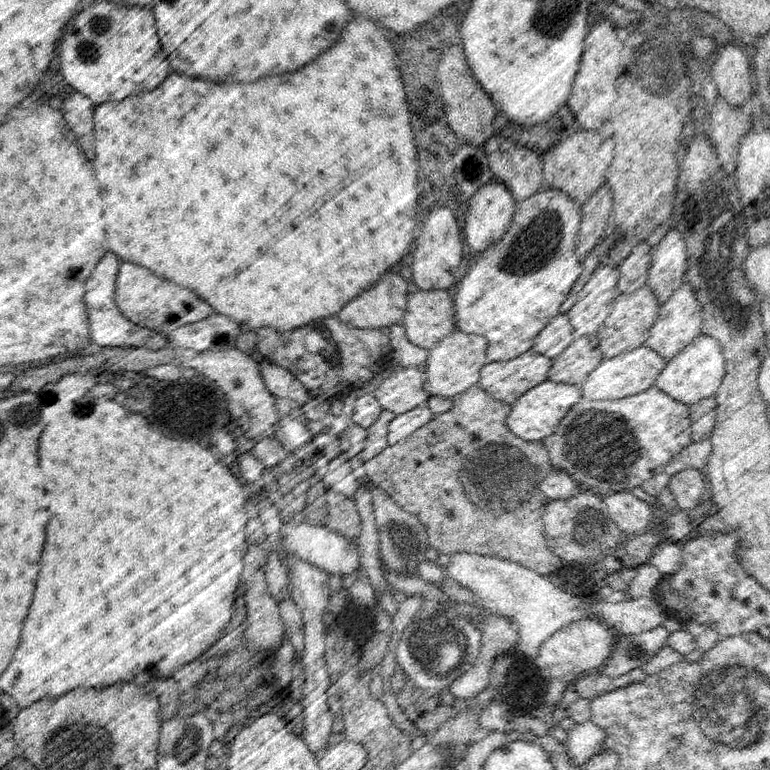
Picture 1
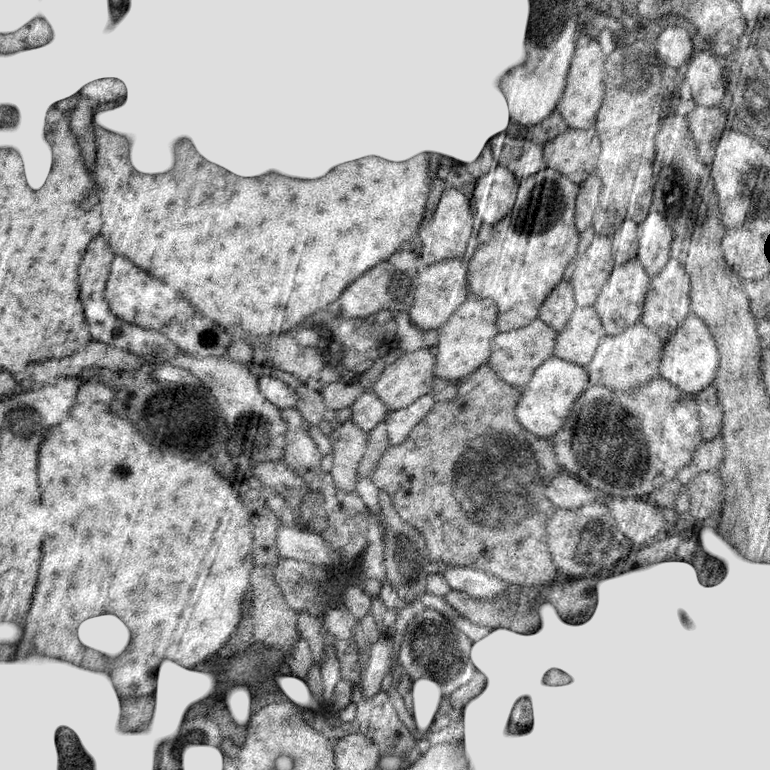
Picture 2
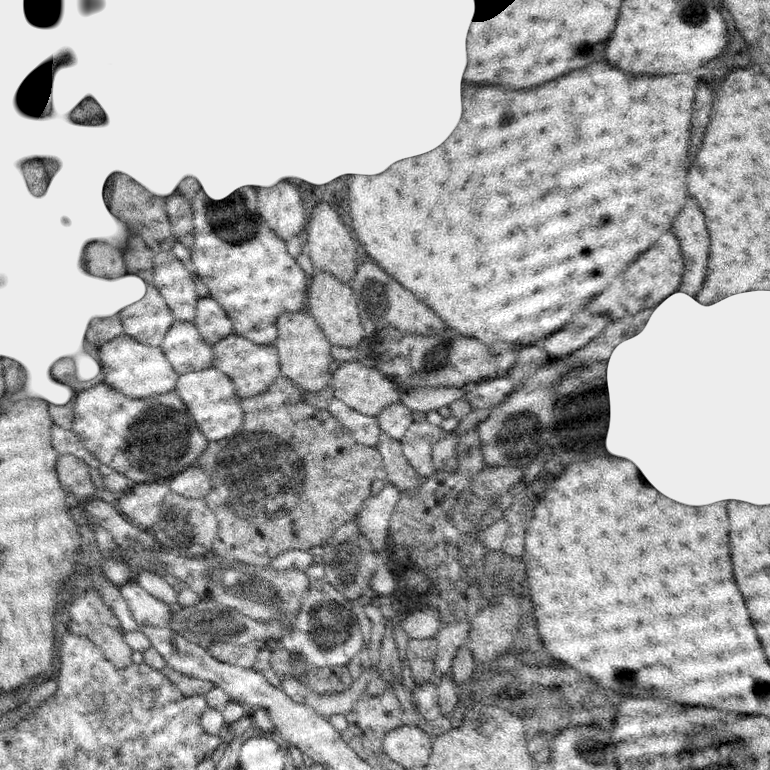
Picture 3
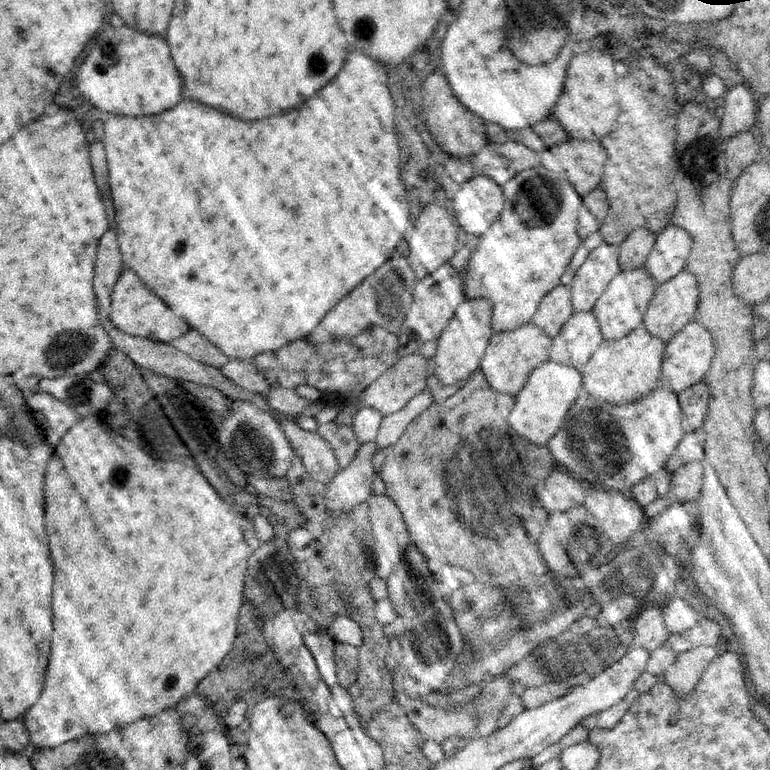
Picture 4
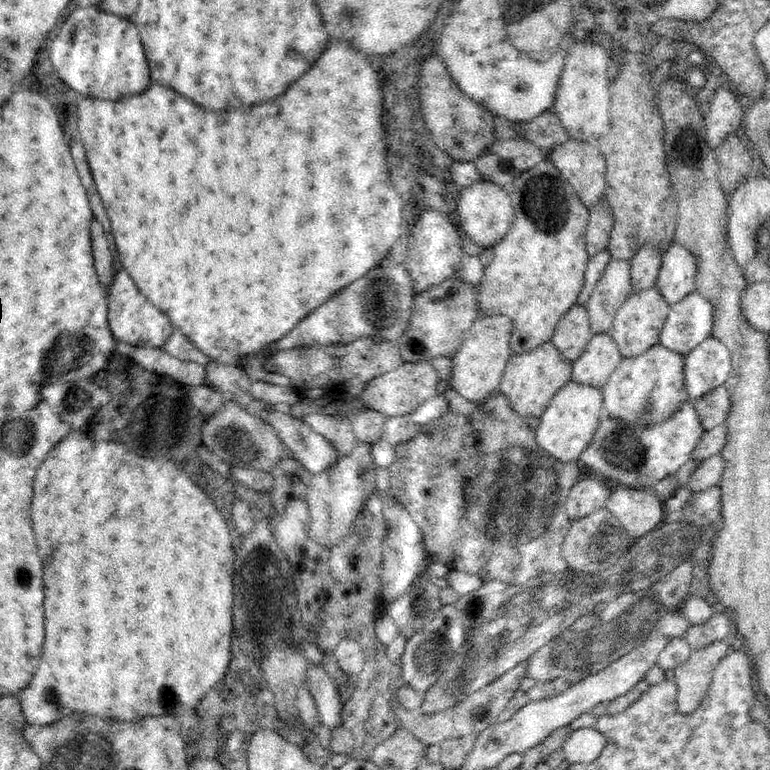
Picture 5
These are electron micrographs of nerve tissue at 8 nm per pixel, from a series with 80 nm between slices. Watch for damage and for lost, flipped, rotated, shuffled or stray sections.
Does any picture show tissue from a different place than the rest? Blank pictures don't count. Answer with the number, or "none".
none

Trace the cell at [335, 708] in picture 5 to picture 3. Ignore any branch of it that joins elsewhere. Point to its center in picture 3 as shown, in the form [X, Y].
[447, 640]

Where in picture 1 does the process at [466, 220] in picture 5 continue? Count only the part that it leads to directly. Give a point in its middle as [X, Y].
[487, 219]

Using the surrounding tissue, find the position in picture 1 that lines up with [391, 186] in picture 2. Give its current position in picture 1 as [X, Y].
[383, 203]

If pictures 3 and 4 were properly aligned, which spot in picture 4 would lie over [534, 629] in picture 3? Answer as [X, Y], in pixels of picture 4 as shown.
[243, 621]

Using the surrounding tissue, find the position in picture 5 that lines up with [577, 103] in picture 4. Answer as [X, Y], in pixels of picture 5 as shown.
[574, 91]

